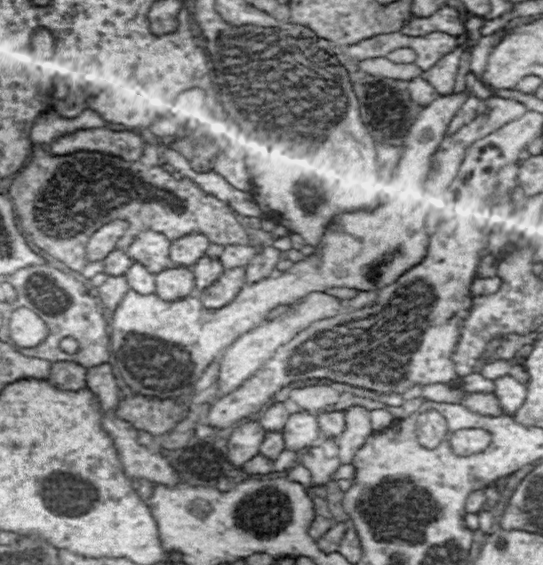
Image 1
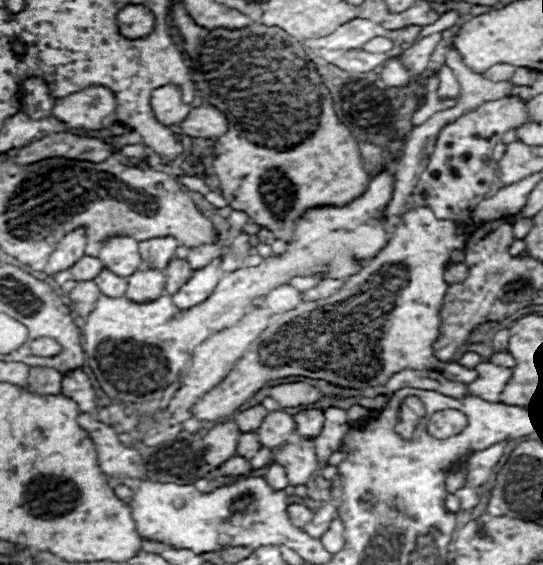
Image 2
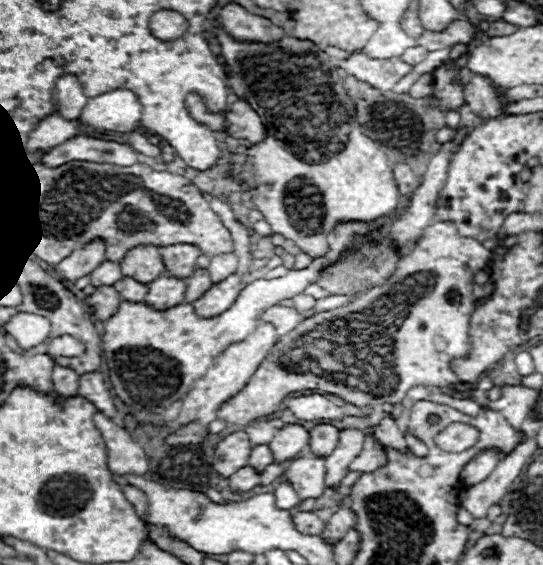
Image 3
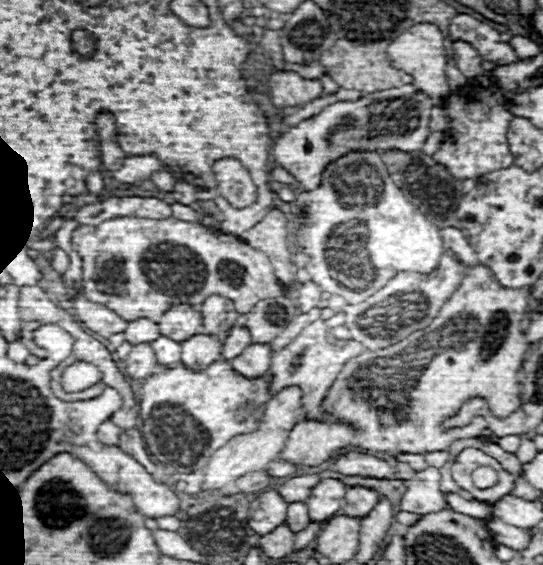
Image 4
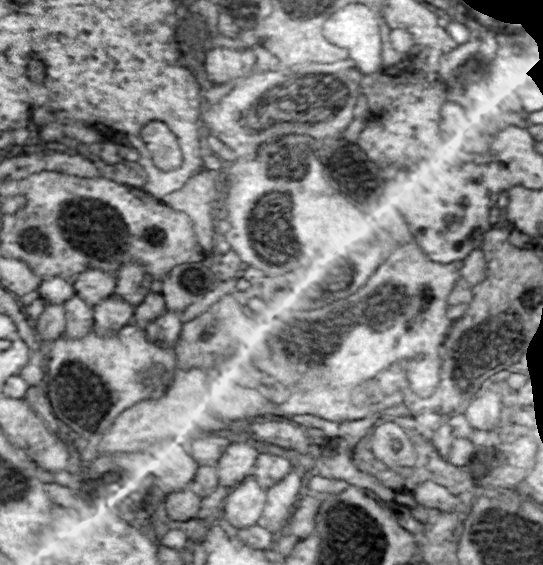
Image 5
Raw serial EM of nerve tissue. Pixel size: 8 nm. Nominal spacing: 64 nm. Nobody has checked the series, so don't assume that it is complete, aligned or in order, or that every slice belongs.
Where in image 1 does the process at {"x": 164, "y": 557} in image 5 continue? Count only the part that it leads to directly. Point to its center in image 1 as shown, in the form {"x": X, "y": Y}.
{"x": 259, "y": 562}

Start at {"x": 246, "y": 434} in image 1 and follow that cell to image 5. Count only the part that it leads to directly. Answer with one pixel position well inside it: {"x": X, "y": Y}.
{"x": 174, "y": 472}

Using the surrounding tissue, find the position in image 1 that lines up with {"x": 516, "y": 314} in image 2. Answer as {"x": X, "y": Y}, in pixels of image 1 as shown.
{"x": 542, "y": 334}

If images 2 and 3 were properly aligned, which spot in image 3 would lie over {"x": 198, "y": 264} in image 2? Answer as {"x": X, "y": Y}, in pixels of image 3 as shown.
{"x": 221, "y": 268}

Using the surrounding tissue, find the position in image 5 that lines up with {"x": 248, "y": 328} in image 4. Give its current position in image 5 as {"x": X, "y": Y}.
{"x": 163, "y": 291}

